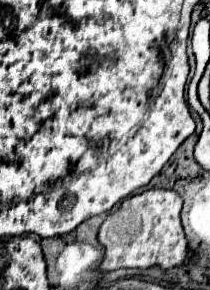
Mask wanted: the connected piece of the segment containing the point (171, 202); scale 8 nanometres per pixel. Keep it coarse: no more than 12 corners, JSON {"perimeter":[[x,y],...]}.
{"perimeter":[[173,189],[127,197],[99,227],[101,273],[193,257]]}

